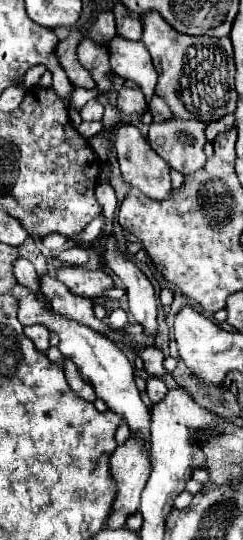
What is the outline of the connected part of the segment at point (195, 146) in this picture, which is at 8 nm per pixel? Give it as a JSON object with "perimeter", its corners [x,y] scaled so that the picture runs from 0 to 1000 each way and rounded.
{"perimeter":[[[716,220],[691,228],[626,228],[609,261],[642,283],[749,324],[782,324],[840,309],[848,250],[840,228]]]}

